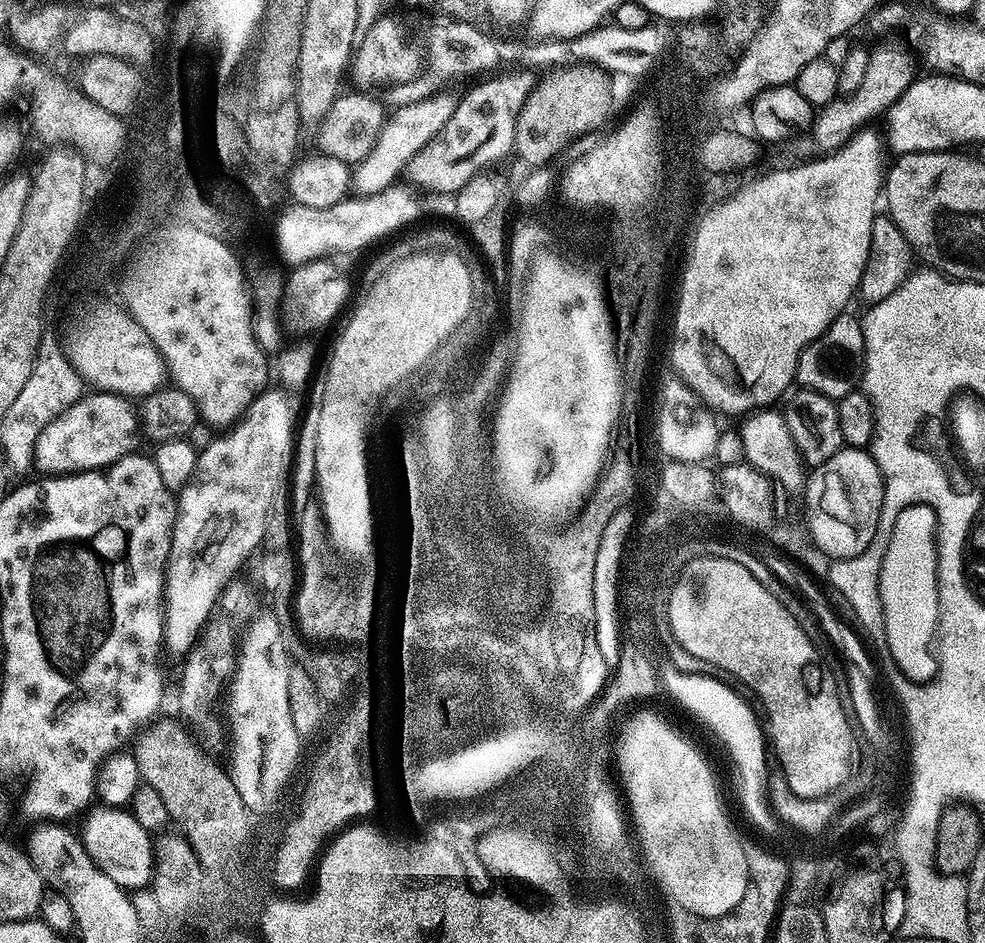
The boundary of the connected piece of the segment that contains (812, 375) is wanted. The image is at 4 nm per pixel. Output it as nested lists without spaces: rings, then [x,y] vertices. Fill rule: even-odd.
[[[848,310],[840,312],[818,339],[804,347],[796,367],[795,383],[799,387],[814,390],[833,402],[857,391],[864,371],[864,325],[859,315],[850,313]]]

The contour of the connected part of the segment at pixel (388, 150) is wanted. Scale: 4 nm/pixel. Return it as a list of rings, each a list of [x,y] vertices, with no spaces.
[[[439,91],[424,99],[416,98],[413,104],[402,105],[393,116],[391,113],[385,119],[384,128],[378,134],[375,146],[354,168],[355,179],[357,176],[368,187],[365,189],[369,193],[393,187],[397,183],[396,178],[407,169],[408,164],[418,154],[418,150],[422,150],[422,146],[430,143],[457,112],[459,95],[446,91]]]

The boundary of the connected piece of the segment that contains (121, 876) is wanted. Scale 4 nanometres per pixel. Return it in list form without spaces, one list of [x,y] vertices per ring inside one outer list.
[[[96,806],[92,810],[93,812],[84,820],[84,838],[82,834],[82,845],[85,855],[92,860],[92,863],[101,872],[109,876],[119,888],[125,890],[133,890],[132,888],[147,889],[152,873],[152,840],[150,834],[142,826],[138,826],[138,822],[134,822],[131,811],[125,810],[124,808]]]

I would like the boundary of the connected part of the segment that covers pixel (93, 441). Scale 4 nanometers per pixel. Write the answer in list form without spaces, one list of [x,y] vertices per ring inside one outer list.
[[[109,392],[84,394],[38,434],[33,446],[35,471],[48,478],[94,472],[129,455],[133,451],[136,420],[128,404],[131,403],[125,397]]]

